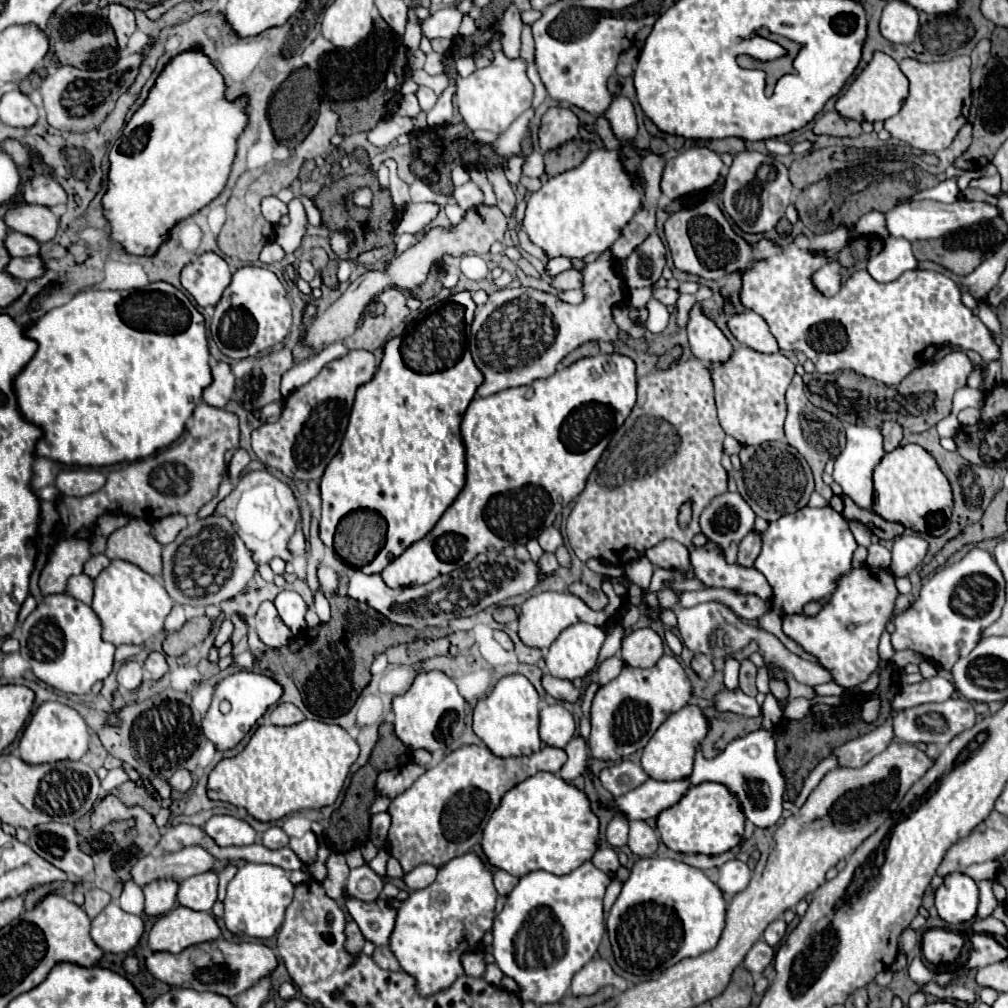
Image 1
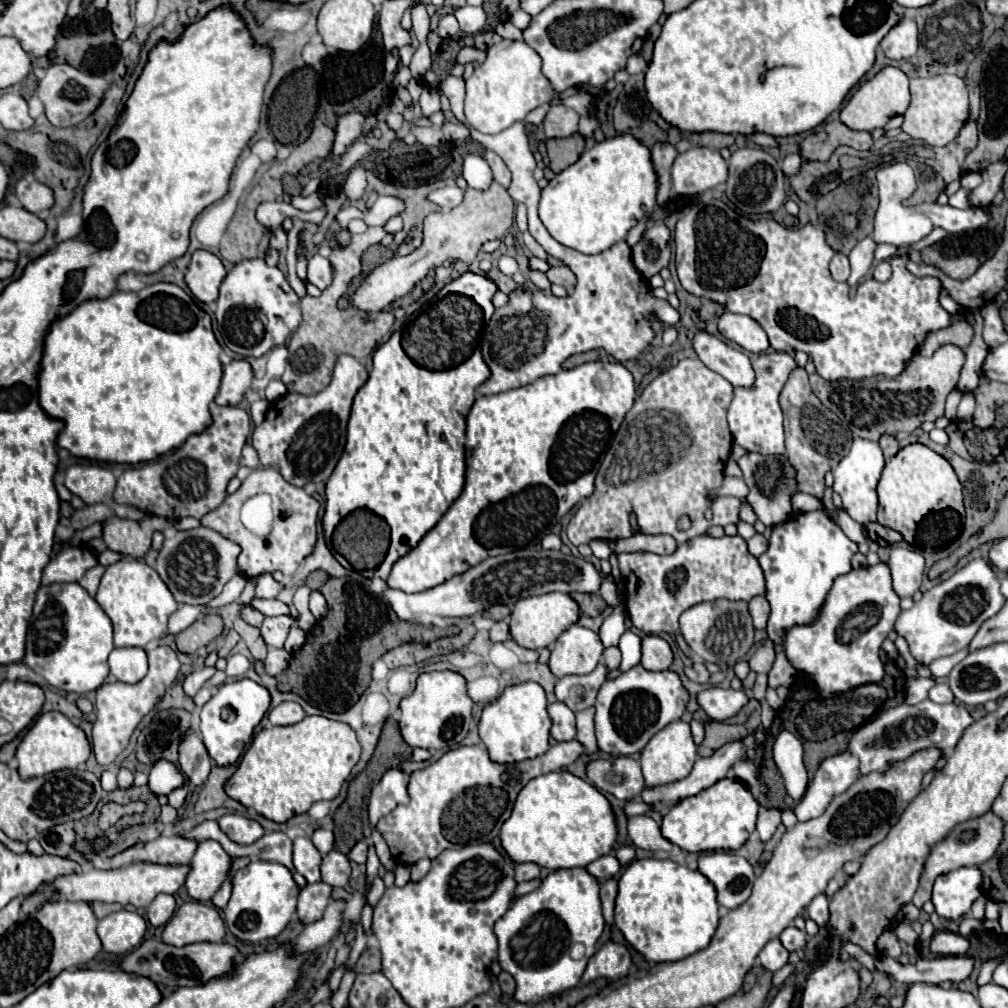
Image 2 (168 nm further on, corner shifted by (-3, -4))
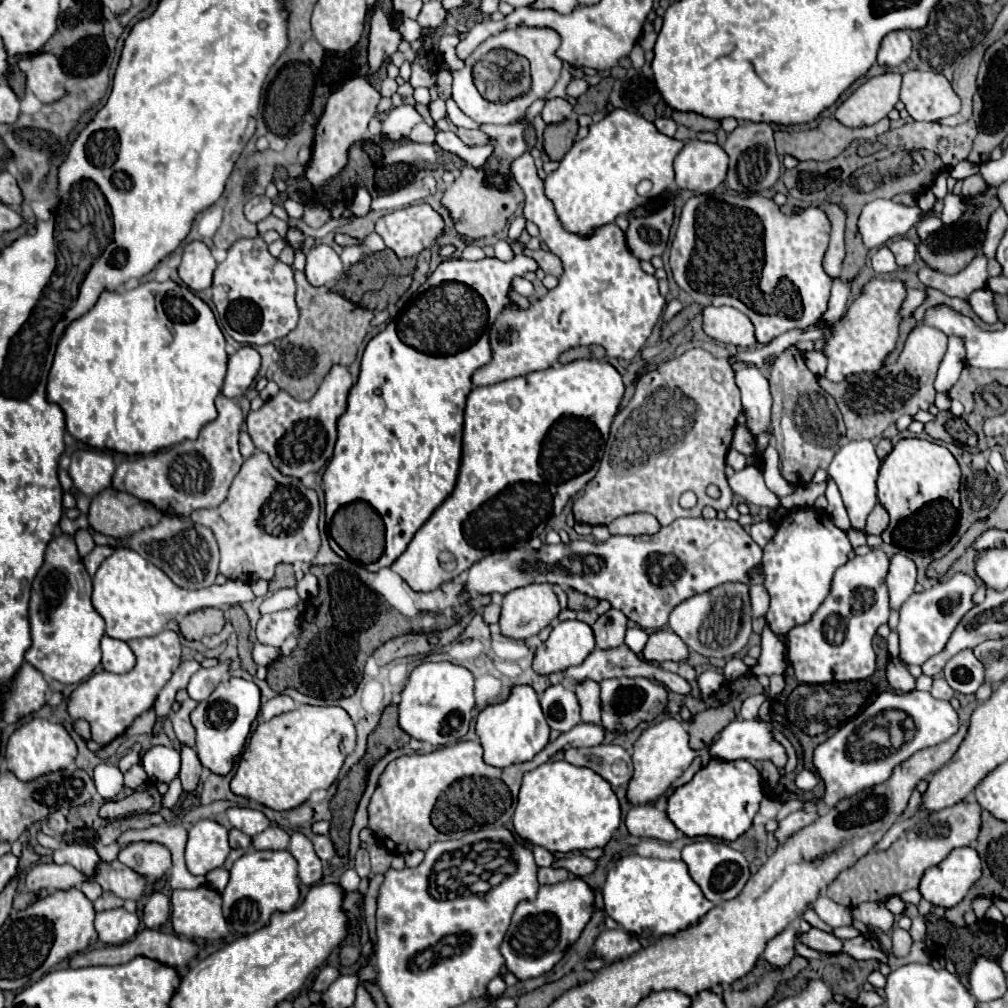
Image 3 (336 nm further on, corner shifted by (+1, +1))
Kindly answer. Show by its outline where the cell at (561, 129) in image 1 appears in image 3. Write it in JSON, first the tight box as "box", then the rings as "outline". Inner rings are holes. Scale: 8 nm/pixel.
{"box":[540,97,574,125],"outline":[[[556,97],[556,99],[548,99],[546,101],[546,105],[544,105],[540,115],[546,121],[546,125],[556,125],[556,123],[562,123],[568,117],[572,117],[574,111],[572,111],[572,105],[566,99]]]}

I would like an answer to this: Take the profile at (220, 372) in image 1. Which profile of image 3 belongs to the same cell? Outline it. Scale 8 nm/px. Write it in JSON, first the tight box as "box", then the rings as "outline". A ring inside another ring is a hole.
{"box":[222,347,260,397],"outline":[[[240,347],[228,359],[228,371],[222,385],[222,395],[240,397],[246,393],[260,369],[260,355],[254,347]]]}

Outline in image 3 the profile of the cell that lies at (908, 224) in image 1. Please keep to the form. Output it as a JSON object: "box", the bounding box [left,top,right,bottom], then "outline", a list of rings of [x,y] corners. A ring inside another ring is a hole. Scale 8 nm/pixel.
{"box":[858,199,942,249],"outline":[[[888,199],[870,201],[858,219],[858,229],[868,249],[884,247],[886,241],[904,237],[912,227],[918,227],[928,217],[942,217],[942,213],[924,215],[918,205],[900,205]]]}

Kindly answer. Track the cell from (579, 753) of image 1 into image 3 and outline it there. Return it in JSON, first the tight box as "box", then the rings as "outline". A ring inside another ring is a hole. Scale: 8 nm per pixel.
{"box":[576,681,600,725],"outline":[[[584,681],[584,685],[578,685],[576,689],[578,703],[582,707],[580,717],[584,723],[600,725],[600,687],[594,681]]]}

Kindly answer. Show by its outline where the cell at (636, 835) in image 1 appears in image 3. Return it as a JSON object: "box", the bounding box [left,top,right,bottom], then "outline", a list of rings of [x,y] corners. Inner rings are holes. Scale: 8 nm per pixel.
{"box":[626,805,678,841],"outline":[[[636,805],[626,815],[626,827],[634,837],[658,839],[658,841],[674,841],[678,837],[678,829],[668,821],[666,813],[654,805]]]}

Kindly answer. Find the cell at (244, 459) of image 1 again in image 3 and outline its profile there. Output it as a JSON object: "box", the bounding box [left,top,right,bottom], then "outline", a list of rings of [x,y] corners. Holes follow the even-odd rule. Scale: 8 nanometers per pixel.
{"box":[240,431,256,459],"outline":[[[242,431],[242,433],[240,433],[240,453],[242,453],[242,457],[248,459],[254,451],[256,451],[256,447],[254,447],[250,435],[248,435],[246,431]]]}

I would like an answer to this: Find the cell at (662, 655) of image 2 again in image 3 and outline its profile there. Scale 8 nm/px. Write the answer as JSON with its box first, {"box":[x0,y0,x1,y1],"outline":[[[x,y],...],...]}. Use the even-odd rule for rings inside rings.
{"box":[642,629,688,663],"outline":[[[660,629],[648,637],[648,643],[646,643],[642,655],[650,663],[664,663],[670,659],[684,661],[688,657],[688,647],[674,631]]]}

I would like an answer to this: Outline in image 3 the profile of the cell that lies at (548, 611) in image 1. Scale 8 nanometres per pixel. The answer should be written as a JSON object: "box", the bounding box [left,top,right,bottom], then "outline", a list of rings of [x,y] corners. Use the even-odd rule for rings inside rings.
{"box":[500,585,560,639],"outline":[[[528,585],[514,589],[504,597],[500,631],[512,639],[528,639],[538,635],[560,613],[558,597],[552,585]]]}

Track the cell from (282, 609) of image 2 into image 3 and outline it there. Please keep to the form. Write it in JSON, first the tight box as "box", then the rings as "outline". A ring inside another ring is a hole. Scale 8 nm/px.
{"box":[92,549,254,641],"outline":[[[118,549],[102,561],[92,579],[92,605],[106,621],[106,635],[120,641],[138,637],[154,637],[164,631],[166,623],[176,615],[188,615],[204,607],[226,607],[254,601],[254,593],[248,583],[228,579],[224,585],[210,585],[200,591],[186,591],[176,587],[162,569],[140,557],[132,549]]]}

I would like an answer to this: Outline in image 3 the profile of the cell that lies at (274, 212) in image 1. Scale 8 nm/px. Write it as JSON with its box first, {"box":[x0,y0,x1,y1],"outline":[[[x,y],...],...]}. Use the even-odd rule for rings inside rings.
{"box":[244,195,272,223],"outline":[[[260,195],[260,197],[252,197],[246,207],[244,207],[244,215],[248,221],[252,223],[258,223],[262,219],[266,219],[268,215],[272,213],[272,201],[266,197],[266,195]]]}

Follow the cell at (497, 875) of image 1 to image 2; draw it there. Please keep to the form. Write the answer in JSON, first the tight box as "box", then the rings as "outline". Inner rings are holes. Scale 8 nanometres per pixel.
{"box":[516,862,540,882],"outline":[[[534,862],[516,864],[516,880],[518,882],[526,882],[526,880],[532,880],[538,876],[540,876],[540,866],[536,866]]]}

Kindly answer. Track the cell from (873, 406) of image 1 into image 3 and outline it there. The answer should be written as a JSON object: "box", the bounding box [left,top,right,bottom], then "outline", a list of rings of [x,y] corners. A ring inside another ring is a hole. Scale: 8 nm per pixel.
{"box":[818,323,948,439],"outline":[[[926,323],[916,325],[916,329],[908,335],[906,347],[900,359],[890,365],[888,371],[878,373],[858,373],[850,375],[840,383],[832,383],[826,377],[818,377],[818,385],[830,393],[842,411],[846,423],[848,439],[876,439],[882,431],[896,423],[902,415],[916,415],[920,409],[930,409],[936,399],[934,379],[938,367],[946,355],[948,337],[940,333],[940,329],[930,327]]]}

